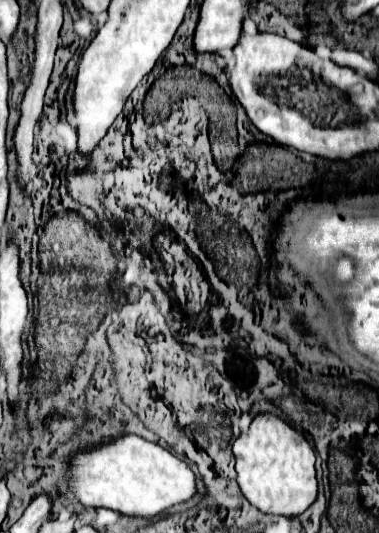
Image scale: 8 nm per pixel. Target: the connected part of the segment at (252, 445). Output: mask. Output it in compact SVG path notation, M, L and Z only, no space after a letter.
M258 415L248 433L234 441L232 453L236 459L234 467L238 473L238 487L242 495L262 513L298 517L314 503L318 489L314 471L316 453L302 433L292 429L282 419L274 415Z

